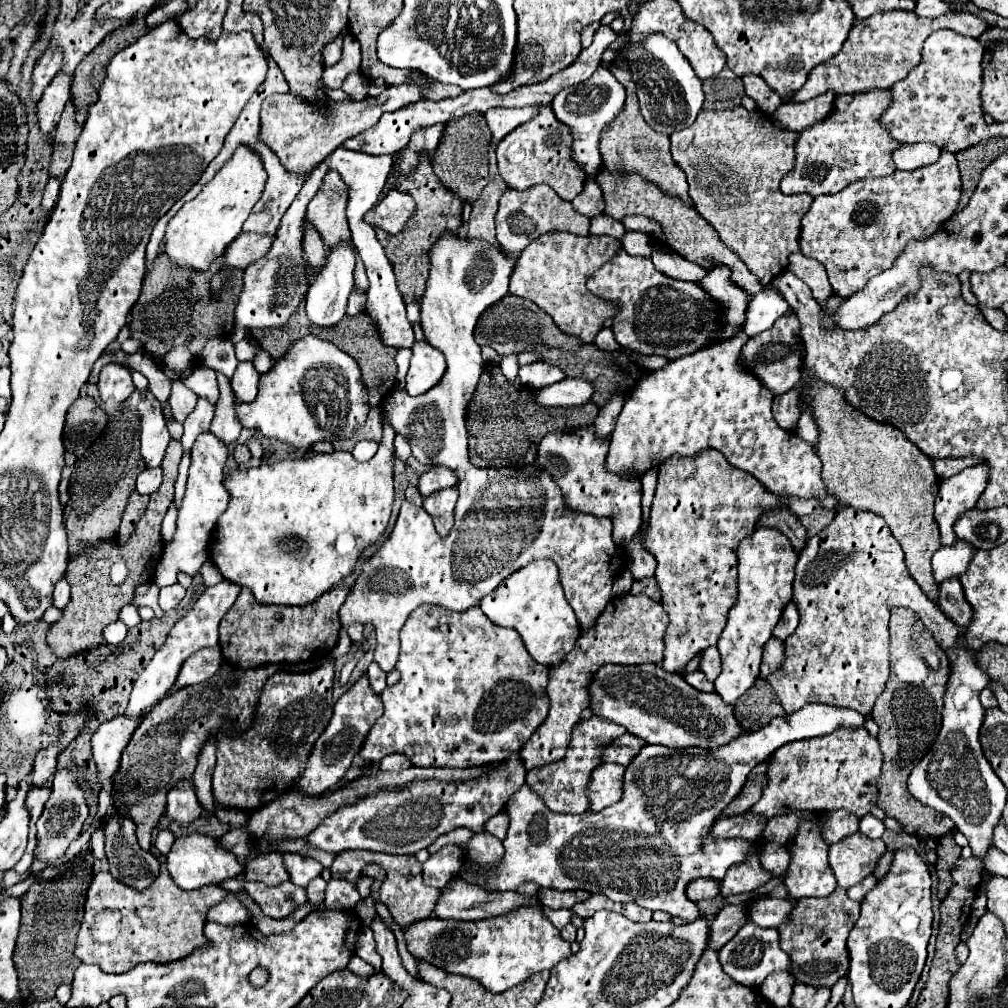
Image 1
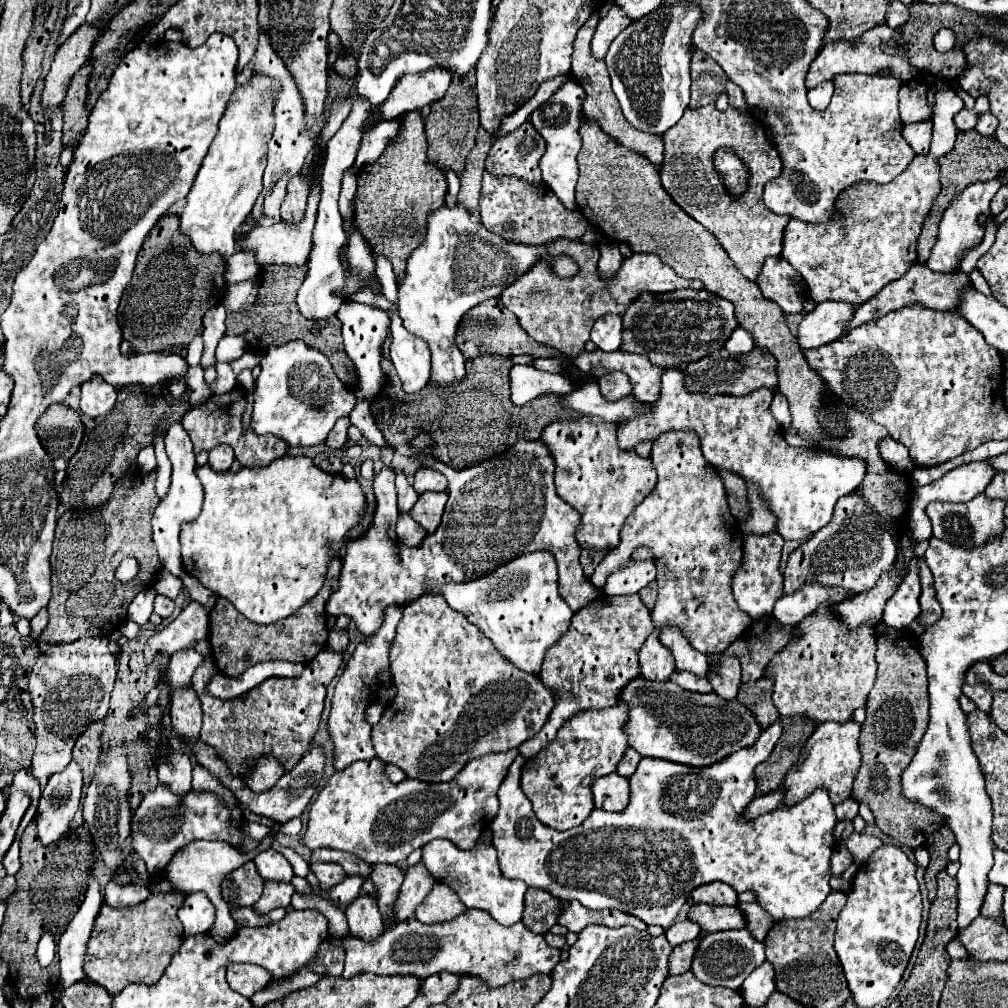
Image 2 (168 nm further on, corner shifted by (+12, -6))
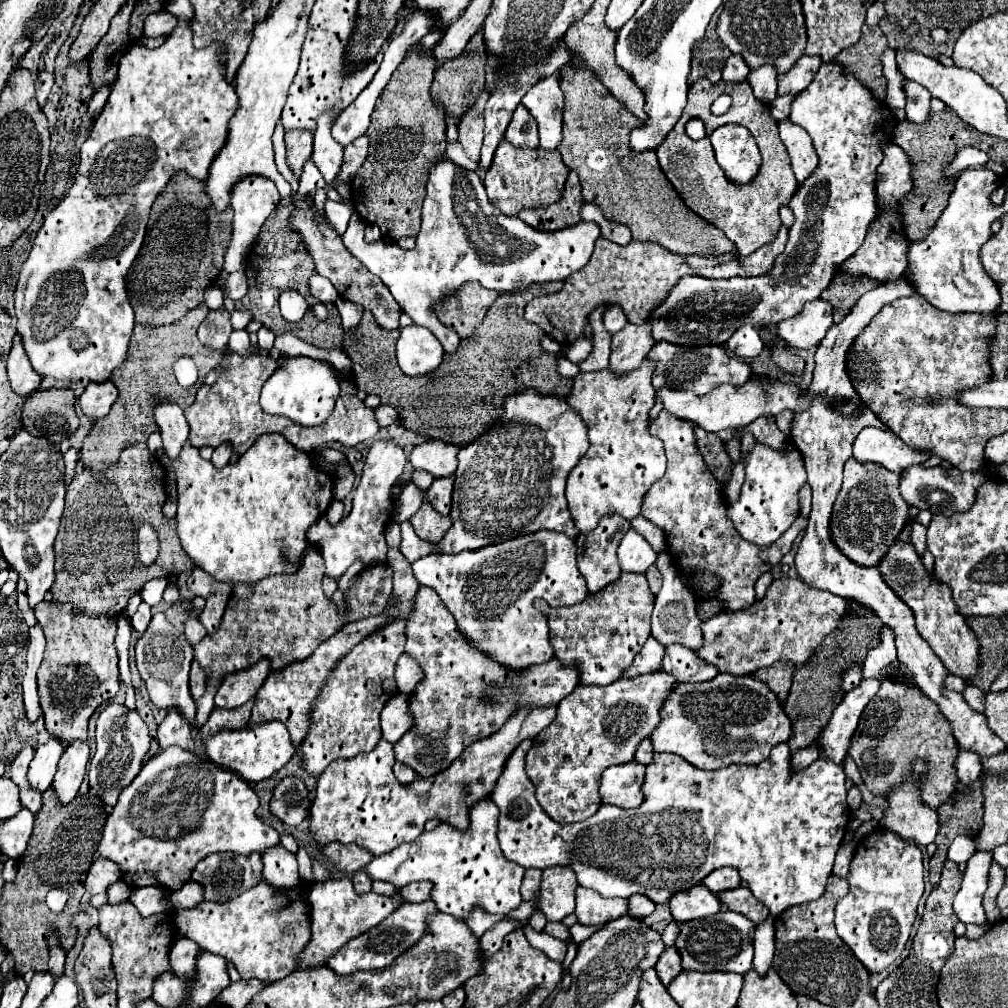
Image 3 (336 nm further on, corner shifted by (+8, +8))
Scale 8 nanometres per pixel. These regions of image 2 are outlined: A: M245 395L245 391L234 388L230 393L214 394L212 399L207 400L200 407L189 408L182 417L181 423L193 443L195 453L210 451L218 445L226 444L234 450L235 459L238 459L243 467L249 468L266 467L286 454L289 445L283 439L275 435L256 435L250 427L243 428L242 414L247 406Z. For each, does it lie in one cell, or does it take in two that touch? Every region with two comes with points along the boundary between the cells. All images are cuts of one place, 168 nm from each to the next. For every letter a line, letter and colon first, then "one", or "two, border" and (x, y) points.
A: one

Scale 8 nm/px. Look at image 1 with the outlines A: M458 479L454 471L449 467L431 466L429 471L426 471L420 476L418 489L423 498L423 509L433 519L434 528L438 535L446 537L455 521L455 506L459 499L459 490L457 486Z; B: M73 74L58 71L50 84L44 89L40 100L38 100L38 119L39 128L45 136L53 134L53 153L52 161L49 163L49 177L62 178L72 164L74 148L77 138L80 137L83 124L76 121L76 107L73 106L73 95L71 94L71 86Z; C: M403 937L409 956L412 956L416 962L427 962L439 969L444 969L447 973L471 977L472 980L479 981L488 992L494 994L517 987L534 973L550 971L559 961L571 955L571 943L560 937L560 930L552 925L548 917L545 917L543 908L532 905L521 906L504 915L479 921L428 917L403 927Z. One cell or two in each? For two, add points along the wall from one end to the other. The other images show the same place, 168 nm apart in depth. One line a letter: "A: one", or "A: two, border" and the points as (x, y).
A: two, border (456, 486), (439, 488), (423, 498)
B: two, border (72, 98), (65, 104), (53, 133)
C: one

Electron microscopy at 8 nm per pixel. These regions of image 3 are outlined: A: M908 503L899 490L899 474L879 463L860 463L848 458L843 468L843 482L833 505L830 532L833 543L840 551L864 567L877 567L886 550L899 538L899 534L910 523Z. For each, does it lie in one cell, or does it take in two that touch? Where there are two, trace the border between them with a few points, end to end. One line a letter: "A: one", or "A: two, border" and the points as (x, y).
A: one

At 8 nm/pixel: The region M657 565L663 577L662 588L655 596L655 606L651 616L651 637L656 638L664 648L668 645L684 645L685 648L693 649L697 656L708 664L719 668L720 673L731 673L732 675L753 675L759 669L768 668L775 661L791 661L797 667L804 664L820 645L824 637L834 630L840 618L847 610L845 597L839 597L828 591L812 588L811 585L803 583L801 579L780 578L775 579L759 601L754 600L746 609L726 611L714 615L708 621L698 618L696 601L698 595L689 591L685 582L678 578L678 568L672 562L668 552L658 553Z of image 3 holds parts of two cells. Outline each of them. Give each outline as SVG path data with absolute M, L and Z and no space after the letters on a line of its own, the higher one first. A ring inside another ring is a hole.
M668 552L658 553L657 565L661 570L663 583L660 592L655 596L655 606L651 616L651 637L656 638L656 641L664 648L668 645L679 644L697 652L697 648L703 642L701 632L703 621L698 618L696 609L698 595L689 591L685 582L678 578L678 568L672 562Z
M775 579L759 601L746 609L714 615L701 624L703 642L697 656L719 668L720 673L753 675L775 661L791 661L797 667L804 664L824 637L834 630L847 610L845 597L812 588L801 579Z

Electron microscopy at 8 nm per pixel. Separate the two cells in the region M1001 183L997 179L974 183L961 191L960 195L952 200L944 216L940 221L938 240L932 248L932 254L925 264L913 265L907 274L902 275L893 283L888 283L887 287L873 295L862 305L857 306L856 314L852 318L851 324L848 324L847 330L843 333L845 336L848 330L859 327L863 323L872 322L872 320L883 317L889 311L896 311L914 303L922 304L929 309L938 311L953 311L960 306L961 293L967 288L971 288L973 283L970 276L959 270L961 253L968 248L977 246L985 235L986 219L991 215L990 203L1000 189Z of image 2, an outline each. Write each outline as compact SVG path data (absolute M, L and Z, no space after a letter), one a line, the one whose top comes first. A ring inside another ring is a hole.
M997 179L974 183L961 191L960 195L952 200L940 221L938 240L932 248L932 254L925 265L932 271L951 273L959 270L961 253L968 248L977 246L985 235L986 219L991 215L990 203L1000 189L1001 183Z
M916 262L908 270L907 274L902 275L900 279L896 279L893 283L888 283L887 287L884 287L876 295L873 295L871 299L857 306L856 314L854 314L851 324L848 324L848 328L843 333L843 336L848 333L848 330L854 327L859 327L863 323L872 322L872 320L883 317L889 311L896 311L901 309L901 307L914 303L919 303L924 307L938 311L953 311L960 306L961 293L967 290L967 288L971 288L972 285L970 276L960 270L951 273L940 273L939 271L932 271L925 264L918 264Z

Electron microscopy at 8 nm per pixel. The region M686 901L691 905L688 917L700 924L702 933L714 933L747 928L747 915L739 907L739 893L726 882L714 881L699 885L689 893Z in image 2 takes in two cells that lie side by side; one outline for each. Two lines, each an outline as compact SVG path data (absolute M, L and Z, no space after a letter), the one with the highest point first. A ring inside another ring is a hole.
M714 881L705 885L699 885L699 887L693 889L686 901L690 905L736 906L736 903L739 903L739 893L726 882Z
M691 905L688 917L700 924L702 933L747 928L747 915L735 905Z

